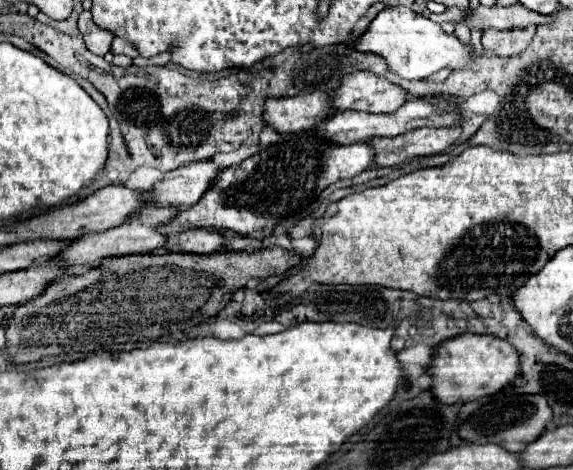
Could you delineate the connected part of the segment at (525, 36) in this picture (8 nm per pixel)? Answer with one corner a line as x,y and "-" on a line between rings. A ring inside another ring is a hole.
488,28
482,32
482,46
496,56
516,56
530,44
534,32
536,28
514,28
508,32

